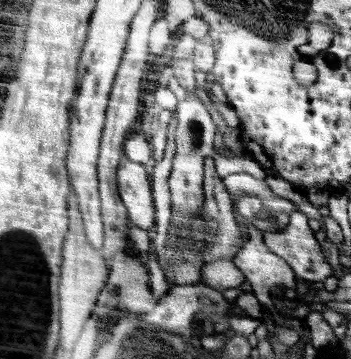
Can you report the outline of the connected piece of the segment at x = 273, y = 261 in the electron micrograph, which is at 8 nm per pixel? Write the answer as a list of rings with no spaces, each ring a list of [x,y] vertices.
[[[236,214],[236,218],[238,218],[240,224],[244,226],[244,230],[248,232],[248,237],[246,237],[246,241],[244,245],[242,245],[242,250],[238,250],[238,254],[234,256],[232,262],[244,273],[245,280],[252,286],[253,294],[260,302],[260,305],[264,308],[270,307],[271,290],[278,285],[284,285],[287,288],[294,287],[297,282],[296,273],[286,260],[266,246],[260,234],[260,230],[254,227],[254,224],[252,224],[248,218],[238,214]]]

